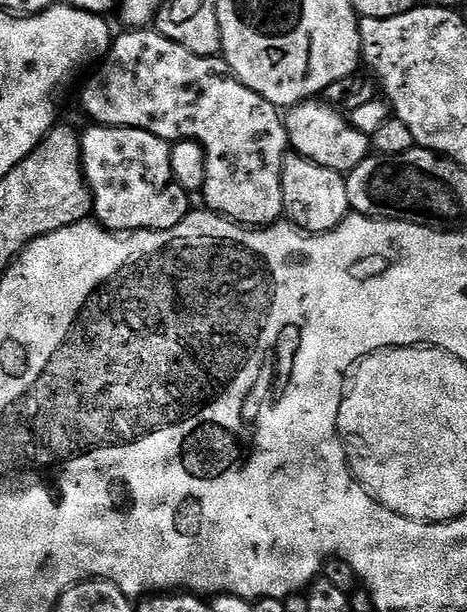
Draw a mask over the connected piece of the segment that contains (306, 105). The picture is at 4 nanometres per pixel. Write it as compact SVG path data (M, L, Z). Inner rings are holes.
M313 98L296 104L283 113L288 147L295 155L341 174L353 172L370 155L370 138L355 128L339 108Z

